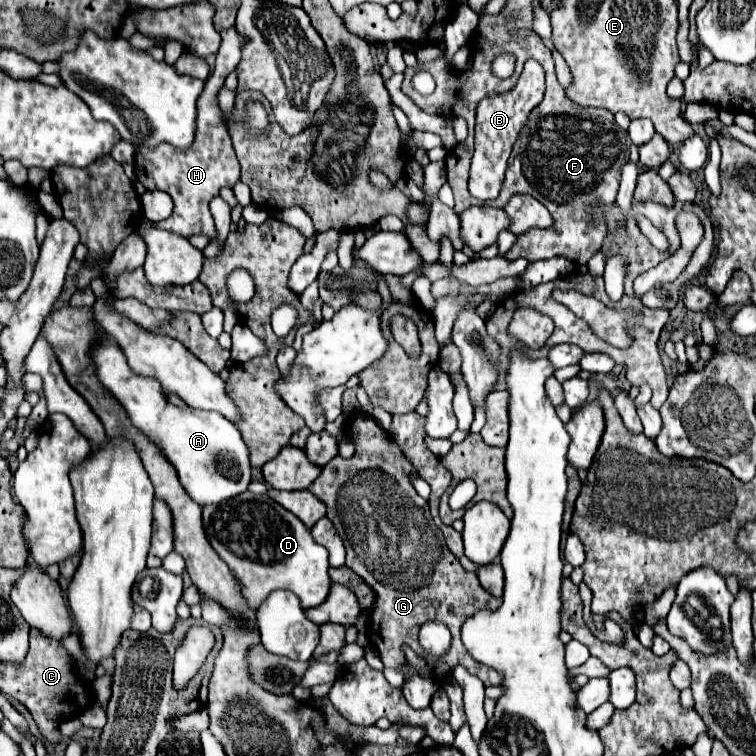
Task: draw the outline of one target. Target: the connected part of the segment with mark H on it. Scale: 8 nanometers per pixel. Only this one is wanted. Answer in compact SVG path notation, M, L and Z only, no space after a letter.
M236 29L222 31L222 45L216 55L216 67L212 75L206 79L206 87L202 95L198 97L198 117L196 117L196 135L192 145L182 151L172 147L170 143L160 143L154 149L138 147L134 155L134 173L138 181L144 187L166 191L174 199L174 211L168 219L156 223L156 227L174 231L178 235L190 237L190 235L206 235L208 243L218 241L218 233L214 227L214 219L210 215L208 203L212 197L218 195L222 187L234 187L234 183L240 179L240 163L234 155L232 141L228 135L228 127L222 119L222 111L218 107L218 91L224 85L224 79L228 73L232 73L240 61L242 51L242 37Z

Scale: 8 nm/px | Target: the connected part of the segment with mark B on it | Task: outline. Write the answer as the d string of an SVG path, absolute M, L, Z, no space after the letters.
M526 61L524 71L516 83L516 87L504 95L484 99L478 105L478 115L476 115L476 147L474 147L474 157L472 157L472 167L470 167L470 181L468 189L470 193L480 199L480 201L492 201L498 197L502 181L504 181L504 171L508 165L510 151L526 125L526 119L530 111L542 101L545 92L545 72L540 63L536 61Z

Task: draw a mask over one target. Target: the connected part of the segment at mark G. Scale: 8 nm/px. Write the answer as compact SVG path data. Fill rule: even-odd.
M360 413L360 415L352 417L350 427L348 427L348 435L356 443L354 455L350 459L344 459L344 457L336 455L322 469L322 475L316 479L316 483L312 483L312 487L308 487L308 489L328 505L328 515L326 517L332 519L332 523L336 525L342 541L344 541L344 547L346 547L346 567L350 567L354 573L358 573L376 593L376 603L374 603L374 611L372 611L372 629L374 629L376 635L370 635L372 647L378 651L382 663L386 667L392 667L392 669L404 669L406 667L406 657L402 653L404 643L410 645L416 651L416 655L426 659L426 663L428 663L426 667L416 669L416 671L404 671L404 679L408 679L412 675L422 675L422 677L434 679L434 681L442 681L442 679L452 675L452 667L462 665L472 675L476 675L484 685L500 685L500 675L496 671L476 663L468 655L468 651L464 651L464 647L460 643L460 625L464 623L466 615L470 615L478 609L498 609L502 599L492 597L488 591L484 591L476 573L466 571L460 565L458 557L446 547L442 531L432 521L428 501L422 499L412 485L412 479L418 477L418 471L402 455L402 451L394 443L394 439L366 413ZM388 483L392 487L392 503L384 505L382 493L388 493ZM430 619L444 621L448 625L450 633L452 633L450 649L442 657L436 657L436 659L432 655L424 657L426 651L418 643L418 629L420 629L422 623L426 623Z

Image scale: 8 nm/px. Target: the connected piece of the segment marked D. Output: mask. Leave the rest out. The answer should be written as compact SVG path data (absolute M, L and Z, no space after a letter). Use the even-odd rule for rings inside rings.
M246 491L236 499L204 507L204 529L214 551L226 561L232 575L238 579L242 595L252 609L258 609L276 589L296 593L304 609L318 607L328 597L332 585L328 575L328 549L314 541L310 529L294 513L268 495ZM250 557L260 557L260 561Z

